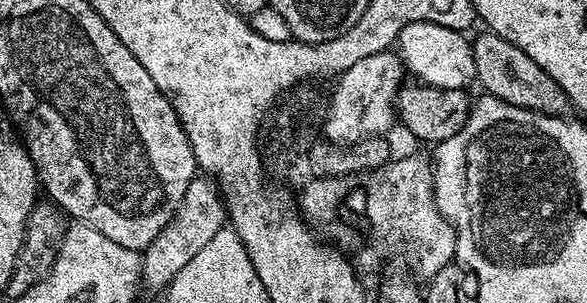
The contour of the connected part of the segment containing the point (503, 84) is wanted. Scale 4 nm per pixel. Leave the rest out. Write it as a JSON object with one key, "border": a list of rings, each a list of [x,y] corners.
{"border":[[[483,32],[471,43],[471,65],[487,95],[522,109],[532,109],[547,115],[559,115],[566,99],[563,92],[528,54],[514,47],[506,39],[491,32]]]}

